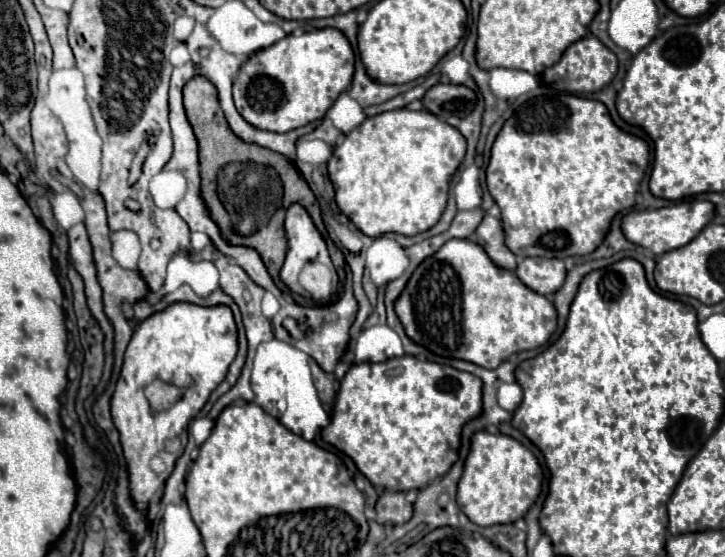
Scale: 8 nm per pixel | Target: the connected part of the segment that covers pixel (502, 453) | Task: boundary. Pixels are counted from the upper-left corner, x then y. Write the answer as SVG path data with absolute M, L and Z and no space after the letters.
M475 432L457 484L457 506L477 526L493 526L523 518L541 492L543 472L537 458L521 442L503 434Z

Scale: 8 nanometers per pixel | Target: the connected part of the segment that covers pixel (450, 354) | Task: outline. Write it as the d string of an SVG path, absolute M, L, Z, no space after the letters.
M459 238L445 242L433 256L425 258L417 266L395 300L395 312L411 342L427 348L435 356L467 360L487 370L495 370L515 352L539 348L549 340L557 326L557 312L545 296L529 290L513 272L495 266L477 242Z

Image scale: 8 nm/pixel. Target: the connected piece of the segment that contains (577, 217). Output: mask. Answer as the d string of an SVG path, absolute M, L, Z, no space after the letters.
M547 94L547 96L537 96L537 98L531 98L531 100L523 102L511 114L511 118L505 120L501 132L497 134L497 138L493 142L493 148L491 148L491 160L489 160L489 166L487 166L487 188L489 188L495 204L501 210L501 226L503 226L503 232L505 232L505 246L519 258L525 258L525 256L567 258L567 256L583 256L583 254L593 252L601 244L613 216L617 212L621 212L623 208L631 208L635 204L635 194L637 194L639 182L641 182L641 178L647 170L647 164L649 164L647 142L619 130L613 124L605 104L601 104L597 100L589 100L589 98L579 98L579 96L573 96L573 94Z

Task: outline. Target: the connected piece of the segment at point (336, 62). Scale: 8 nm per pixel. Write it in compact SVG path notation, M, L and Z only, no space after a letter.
M335 28L303 34L287 34L273 46L253 54L233 82L233 98L239 114L255 128L267 132L289 132L313 120L321 120L335 98L347 90L355 54L347 38Z

